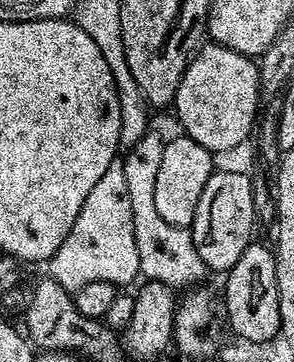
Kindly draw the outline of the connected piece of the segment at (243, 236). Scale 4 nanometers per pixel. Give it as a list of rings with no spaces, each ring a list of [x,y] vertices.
[[[214,170],[203,189],[203,197],[199,197],[199,209],[195,209],[195,221],[191,228],[195,249],[199,257],[203,257],[206,269],[228,273],[254,242],[253,227],[253,179],[241,171]]]

